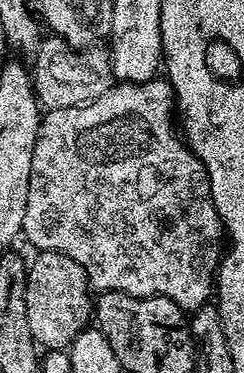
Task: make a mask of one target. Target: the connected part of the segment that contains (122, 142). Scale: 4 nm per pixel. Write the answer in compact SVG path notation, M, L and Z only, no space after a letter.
M155 79L137 83L118 83L95 101L88 101L85 105L77 107L52 109L43 116L36 139L36 151L32 151L32 175L22 233L35 245L33 247L35 250L80 263L80 267L84 267L91 290L126 293L129 297L167 297L187 311L196 310L211 300L216 289L218 265L224 252L224 230L220 215L216 211L216 203L212 199L208 171L202 160L191 151L190 146L180 136L180 129L176 124L174 89L169 81Z

